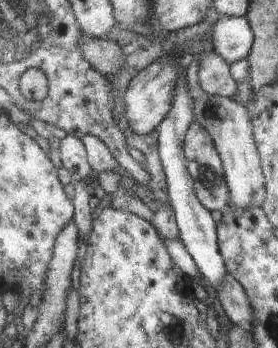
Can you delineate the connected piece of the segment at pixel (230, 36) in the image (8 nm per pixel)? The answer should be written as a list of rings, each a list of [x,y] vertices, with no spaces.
[[[222,16],[213,30],[215,52],[231,64],[250,58],[256,34],[248,17]]]

